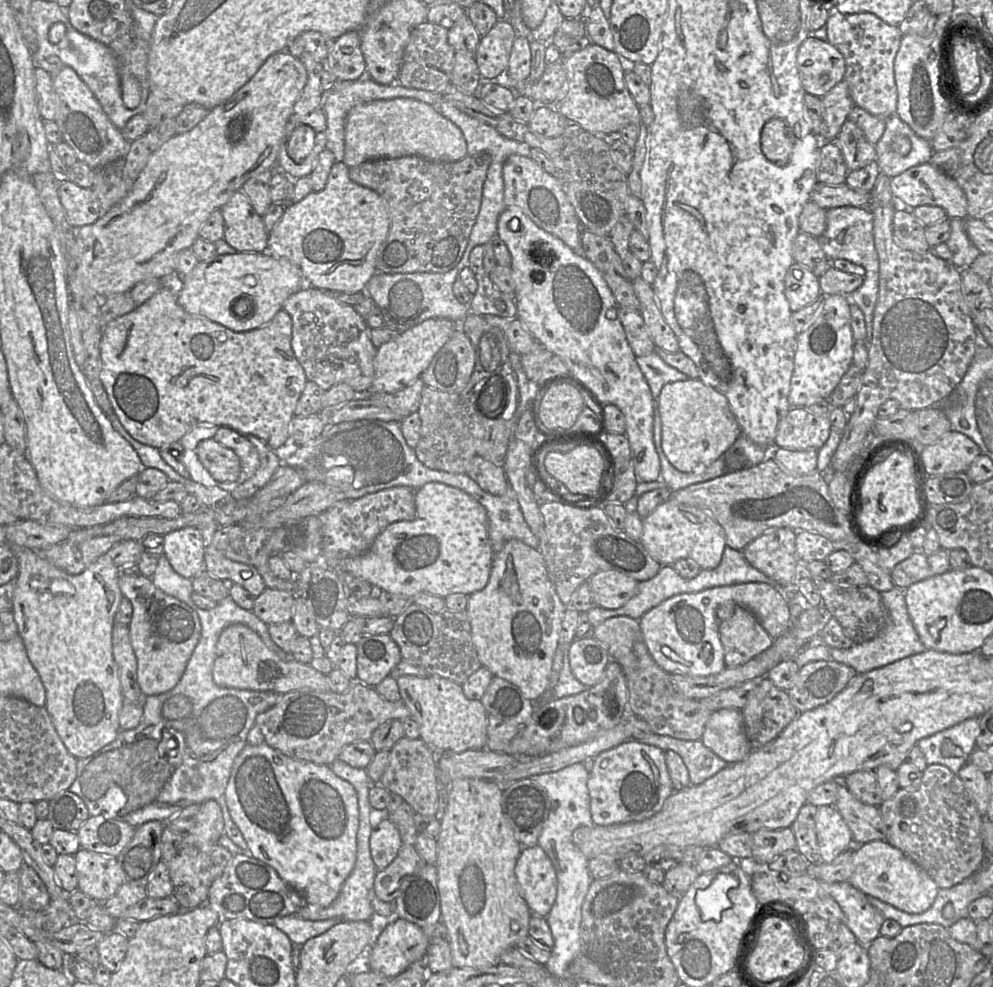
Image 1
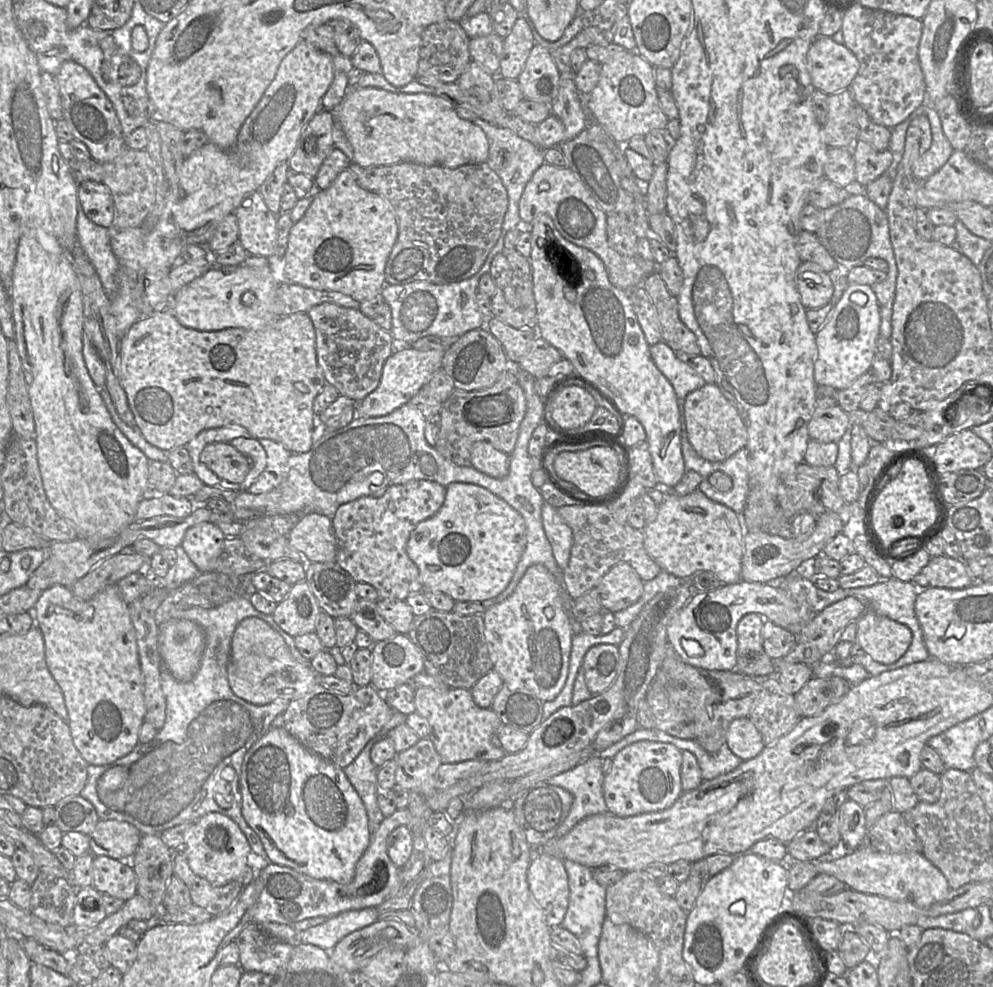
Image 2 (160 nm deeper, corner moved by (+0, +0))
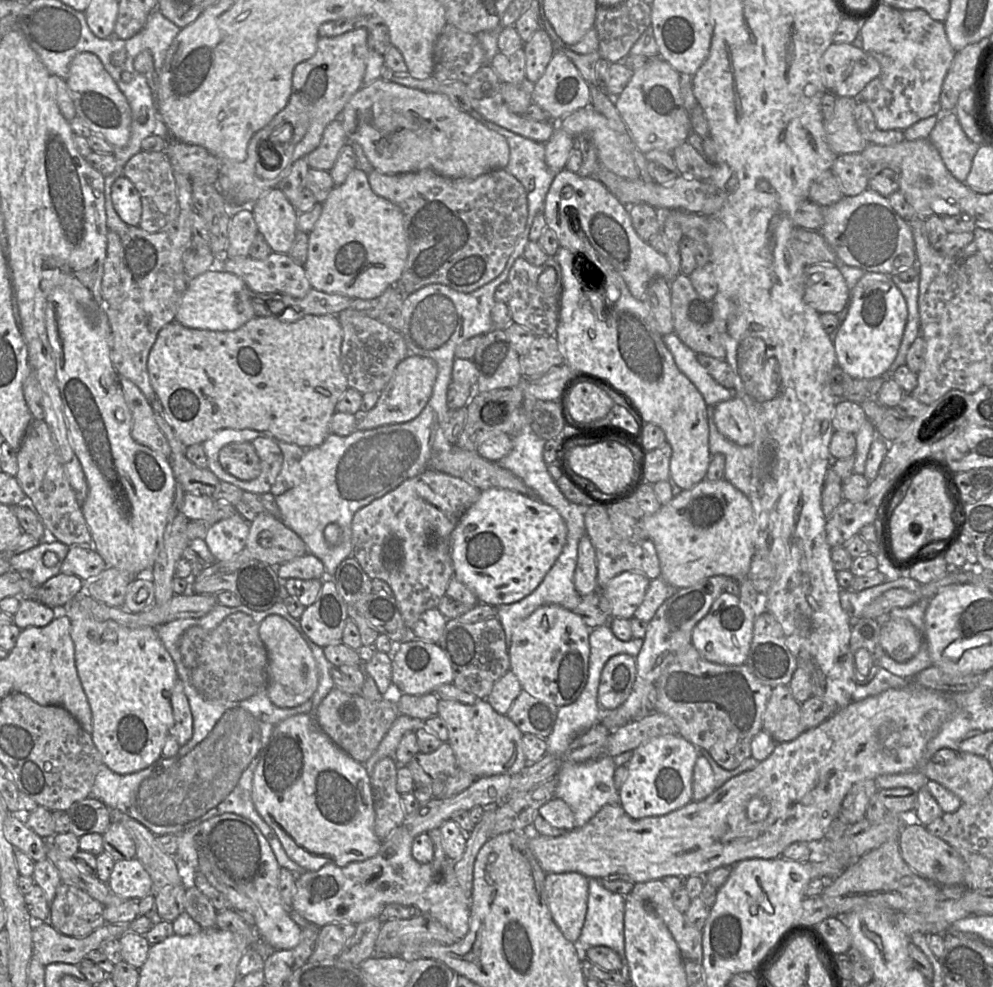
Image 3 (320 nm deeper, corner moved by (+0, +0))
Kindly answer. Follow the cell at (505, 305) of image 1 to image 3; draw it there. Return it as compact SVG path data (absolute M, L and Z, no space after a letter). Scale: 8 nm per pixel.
M523 257L515 259L507 282L512 292L507 301L514 323L529 329L536 337L554 336L560 315L561 267L554 257L540 266L531 265Z

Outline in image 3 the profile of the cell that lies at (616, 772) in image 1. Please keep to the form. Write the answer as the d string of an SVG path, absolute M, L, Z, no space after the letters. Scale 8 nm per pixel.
M664 735L651 738L633 750L632 757L626 765L628 774L618 789L619 804L634 819L661 816L687 805L692 798L693 769L699 748L684 739L681 735Z

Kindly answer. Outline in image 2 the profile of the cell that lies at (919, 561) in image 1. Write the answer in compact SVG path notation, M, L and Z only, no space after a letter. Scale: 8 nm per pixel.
M947 556L931 557L927 565L913 579L918 588L943 587L962 589L976 583L965 562Z

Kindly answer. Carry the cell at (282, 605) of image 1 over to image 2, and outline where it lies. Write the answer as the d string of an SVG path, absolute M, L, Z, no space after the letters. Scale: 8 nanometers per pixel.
M304 581L292 585L288 595L278 603L271 616L284 632L296 637L315 633L322 613L310 585Z

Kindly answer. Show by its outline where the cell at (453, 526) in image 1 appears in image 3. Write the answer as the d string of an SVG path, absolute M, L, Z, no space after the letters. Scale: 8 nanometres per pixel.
M490 488L481 491L478 500L463 514L451 534L451 557L454 569L454 578L466 585L477 597L479 604L500 606L511 604L531 594L542 582L548 571L554 565L567 541L567 525L555 508L547 505L535 497L529 497L519 492Z

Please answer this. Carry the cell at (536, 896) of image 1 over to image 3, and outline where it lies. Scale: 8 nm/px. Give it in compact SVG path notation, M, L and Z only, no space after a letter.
M577 872L548 873L544 893L552 918L564 937L577 942L587 913L588 877Z

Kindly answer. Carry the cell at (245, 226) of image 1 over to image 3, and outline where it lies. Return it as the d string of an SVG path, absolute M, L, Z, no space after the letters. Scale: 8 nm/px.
M276 186L266 190L250 206L257 225L272 252L288 254L298 231L296 207Z

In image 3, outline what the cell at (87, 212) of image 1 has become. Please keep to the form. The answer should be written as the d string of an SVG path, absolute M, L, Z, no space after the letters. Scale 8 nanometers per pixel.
M121 176L112 185L111 198L121 220L129 226L138 226L142 204L134 184L128 178Z

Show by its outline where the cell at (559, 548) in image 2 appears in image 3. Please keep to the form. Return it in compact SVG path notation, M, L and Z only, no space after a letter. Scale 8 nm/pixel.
M584 535L578 543L578 554L574 572L574 585L581 595L600 592L597 584L596 556L590 539Z

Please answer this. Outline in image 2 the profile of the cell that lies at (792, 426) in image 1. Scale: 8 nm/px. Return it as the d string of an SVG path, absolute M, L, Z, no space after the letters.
M840 406L816 407L808 425L811 440L837 443L851 426L851 417Z

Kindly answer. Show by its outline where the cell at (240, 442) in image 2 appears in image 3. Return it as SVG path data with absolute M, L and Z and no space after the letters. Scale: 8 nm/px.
M257 437L251 443L256 450L257 455L259 456L261 463L261 472L259 476L253 480L243 481L243 483L240 481L235 481L235 483L239 484L239 488L243 491L255 494L269 493L279 472L281 471L283 463L283 454L279 446L275 443L275 441L268 437Z

